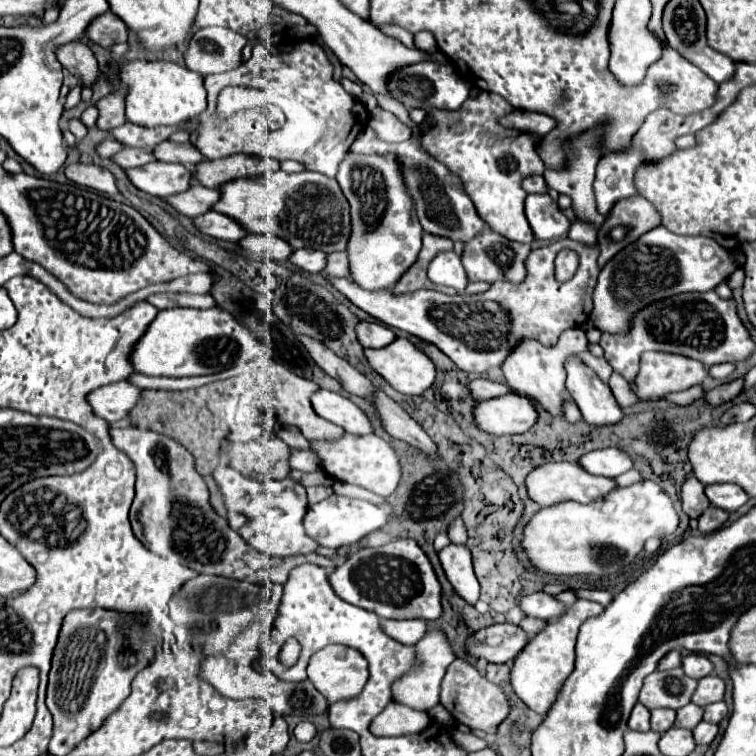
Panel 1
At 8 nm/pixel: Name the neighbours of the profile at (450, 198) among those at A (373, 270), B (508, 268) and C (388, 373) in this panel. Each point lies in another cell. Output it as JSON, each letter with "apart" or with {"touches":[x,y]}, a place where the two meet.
{"A":{"touches":[402,179]},"B":{"touches":[476,235]},"C":"apart"}

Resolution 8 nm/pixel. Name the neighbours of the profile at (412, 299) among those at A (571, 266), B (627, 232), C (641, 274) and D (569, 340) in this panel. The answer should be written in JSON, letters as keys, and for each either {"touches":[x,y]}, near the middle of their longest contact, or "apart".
{"A":{"touches":[554,264]},"B":{"touches":[598,255]},"C":{"touches":[592,294]},"D":{"touches":[537,341]}}

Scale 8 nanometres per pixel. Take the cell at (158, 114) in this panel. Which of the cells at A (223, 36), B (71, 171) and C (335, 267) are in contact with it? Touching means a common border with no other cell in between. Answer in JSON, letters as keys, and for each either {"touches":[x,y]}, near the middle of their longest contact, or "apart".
{"A":{"touches":[194,71]},"B":"apart","C":"apart"}

